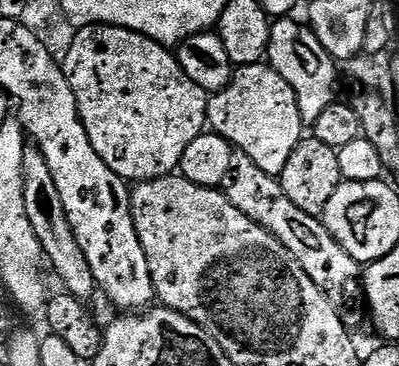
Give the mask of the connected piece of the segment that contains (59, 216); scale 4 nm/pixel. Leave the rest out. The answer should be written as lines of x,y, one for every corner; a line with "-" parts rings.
33,145
27,146
24,153
24,213
28,221
32,221
32,230
36,232
36,241
40,241
45,262
54,266
59,281
66,286
63,287
65,294
73,295
79,301
86,301
90,294
95,294
96,284
88,257
84,257
84,249
80,249
80,241
76,241
76,233
72,233
68,213
64,213
64,201
60,201
56,181
52,181
52,169
48,169
48,161
44,161
40,149

